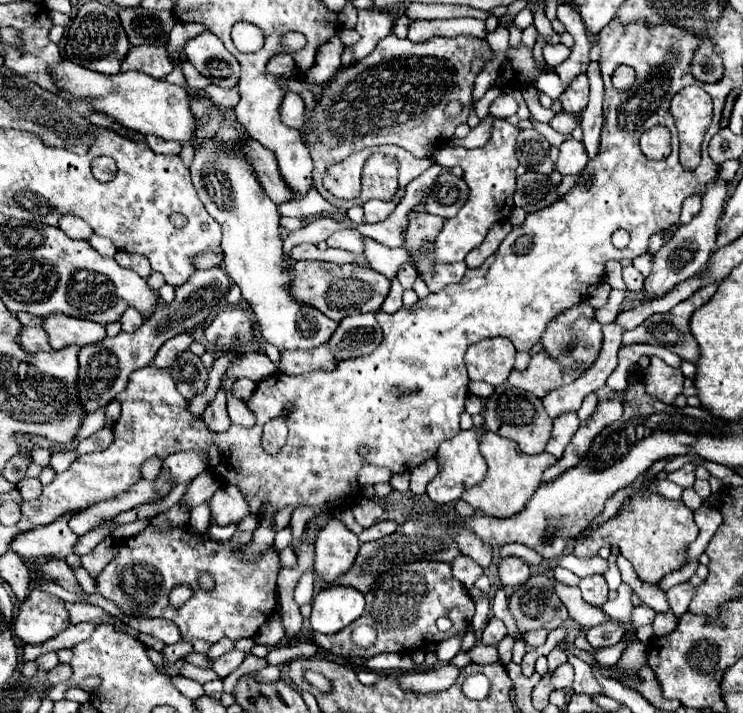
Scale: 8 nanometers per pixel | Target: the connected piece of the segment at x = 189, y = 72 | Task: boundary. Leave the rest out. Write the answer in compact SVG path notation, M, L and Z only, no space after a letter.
M184 61L180 67L182 67L182 73L184 73L184 77L186 77L186 81L188 81L188 85L190 85L192 89L204 91L208 85L212 85L212 81L206 79L204 75L200 75L188 61Z

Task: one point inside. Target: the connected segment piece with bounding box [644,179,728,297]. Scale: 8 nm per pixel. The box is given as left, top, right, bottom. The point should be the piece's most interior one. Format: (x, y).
(690, 247)

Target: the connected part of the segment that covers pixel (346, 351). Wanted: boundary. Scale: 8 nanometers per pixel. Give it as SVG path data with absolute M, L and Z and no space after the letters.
M364 313L342 319L326 347L332 351L336 361L344 361L372 353L380 341L382 331L374 319L374 313Z

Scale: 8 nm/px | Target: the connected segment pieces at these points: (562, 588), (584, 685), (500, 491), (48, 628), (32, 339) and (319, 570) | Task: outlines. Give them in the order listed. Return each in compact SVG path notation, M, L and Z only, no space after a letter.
M556 583L556 595L566 605L570 619L574 619L578 625L584 625L582 629L590 629L590 627L606 623L610 619L600 607L588 605L582 599L578 587L568 587L568 585L562 585L562 583Z
M570 655L570 657L568 657L568 661L570 661L570 663L574 665L574 669L576 669L576 679L574 679L574 685L572 685L574 693L604 695L604 689L600 687L600 683L596 681L596 677L594 677L592 669L590 669L586 663L582 663L582 661L580 661L580 659L576 659L574 655Z
M486 431L482 441L480 441L480 453L484 455L488 463L486 477L476 485L464 491L462 499L468 501L472 507L476 507L480 513L490 515L490 517L510 517L522 511L526 501L532 497L532 493L540 487L540 475L544 469L556 463L554 455L538 453L538 455L524 455L516 443L510 439L504 439L492 431Z
M34 587L20 605L14 621L14 633L28 645L40 645L68 627L68 613L60 607L60 599Z
M22 327L20 335L18 335L18 343L28 353L50 351L52 349L52 347L48 347L48 337L44 335L42 327Z
M336 517L320 531L314 549L314 571L318 579L334 585L354 563L360 541Z

